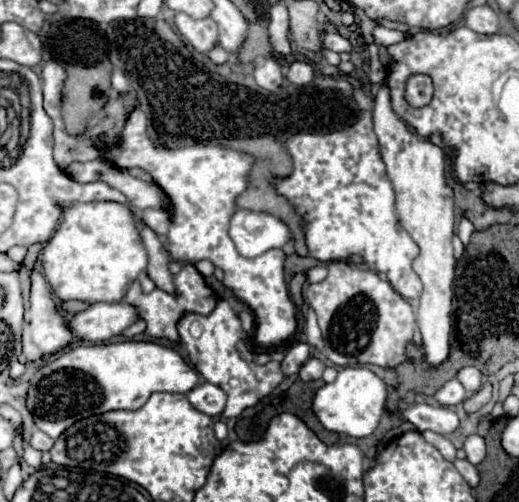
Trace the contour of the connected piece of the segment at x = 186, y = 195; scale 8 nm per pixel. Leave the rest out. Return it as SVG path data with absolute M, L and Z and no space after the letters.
M141 109L131 113L125 123L123 145L109 155L121 169L145 169L169 195L169 201L173 203L171 209L175 209L171 213L171 227L167 233L167 251L171 259L185 263L207 259L215 267L221 267L225 273L225 285L235 291L235 295L255 313L255 343L261 347L275 347L287 341L295 331L295 305L287 293L283 277L285 253L281 249L271 249L261 257L243 259L233 241L227 237L227 225L235 213L235 197L247 187L247 175L253 165L253 157L215 145L193 145L169 151L157 149L151 145L145 133L145 115Z

